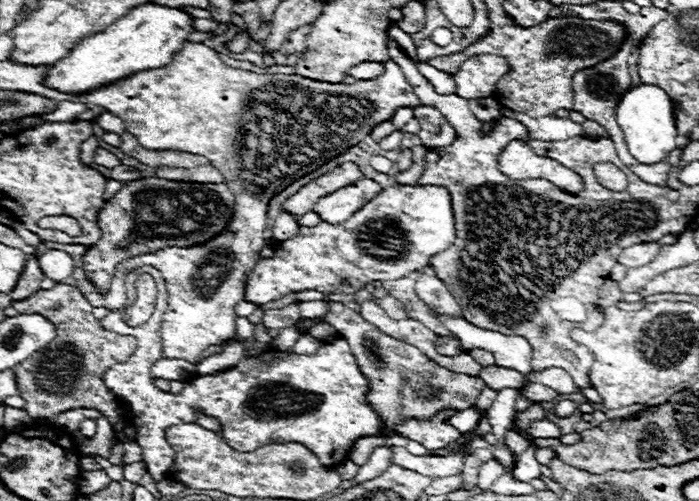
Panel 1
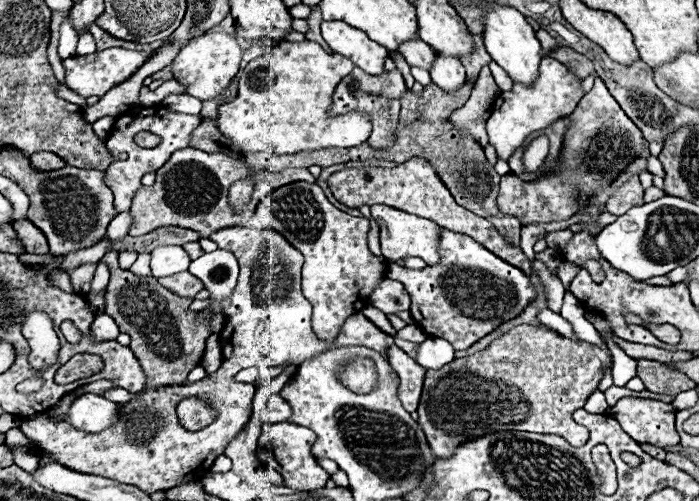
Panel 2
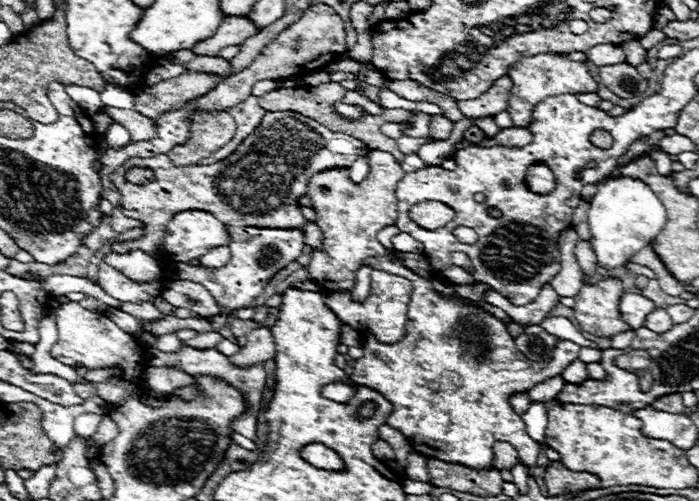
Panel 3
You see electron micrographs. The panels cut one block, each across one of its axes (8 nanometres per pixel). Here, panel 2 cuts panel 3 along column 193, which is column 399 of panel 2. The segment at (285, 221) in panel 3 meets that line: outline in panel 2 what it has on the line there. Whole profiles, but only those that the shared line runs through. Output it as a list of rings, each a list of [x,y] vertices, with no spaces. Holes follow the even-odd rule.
[[[410,158],[404,164],[394,166],[394,168],[348,168],[340,170],[328,178],[328,186],[330,186],[332,194],[342,204],[350,208],[358,208],[362,204],[368,204],[368,206],[388,204],[392,208],[400,208],[404,212],[428,218],[446,230],[466,234],[466,236],[474,238],[478,244],[482,244],[484,248],[488,248],[490,252],[494,252],[496,256],[500,256],[502,260],[508,260],[508,264],[520,268],[522,272],[530,272],[530,260],[518,248],[512,248],[510,244],[506,244],[506,240],[498,234],[498,230],[486,218],[480,218],[480,216],[472,214],[470,210],[458,206],[452,200],[444,182],[440,180],[440,176],[436,174],[434,166],[424,158]]]

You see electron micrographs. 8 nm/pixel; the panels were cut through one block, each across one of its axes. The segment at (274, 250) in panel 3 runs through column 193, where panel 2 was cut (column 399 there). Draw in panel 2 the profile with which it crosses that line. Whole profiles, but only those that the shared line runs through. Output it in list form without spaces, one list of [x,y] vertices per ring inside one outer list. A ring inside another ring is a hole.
[[[442,230],[440,254],[440,264],[426,266],[424,270],[388,264],[388,278],[402,282],[410,292],[410,314],[416,324],[430,336],[448,340],[454,350],[470,348],[500,324],[524,312],[536,298],[536,286],[530,282],[530,276],[500,260],[466,234]]]

